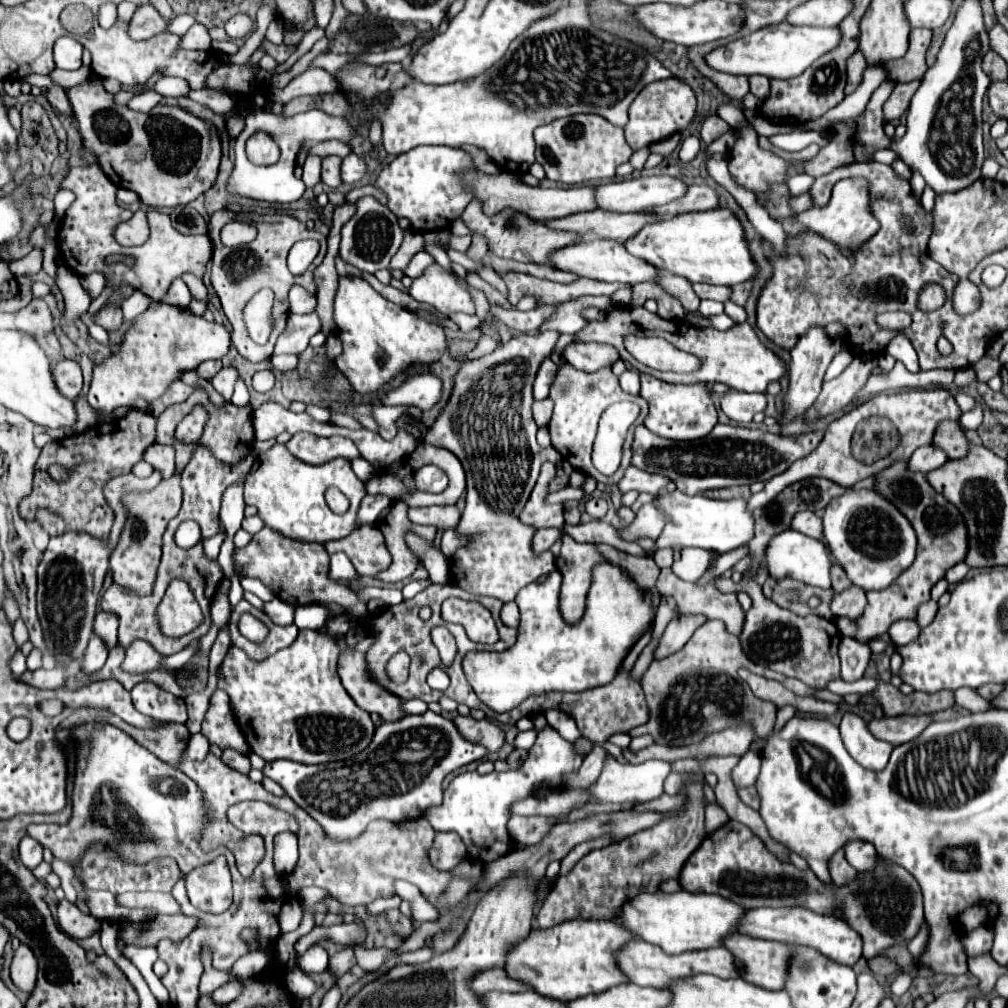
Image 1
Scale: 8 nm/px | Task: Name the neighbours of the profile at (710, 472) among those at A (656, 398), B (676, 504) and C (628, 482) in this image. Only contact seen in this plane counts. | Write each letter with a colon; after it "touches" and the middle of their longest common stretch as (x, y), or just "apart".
A: touches (674, 439)
B: touches (688, 494)
C: touches (651, 472)

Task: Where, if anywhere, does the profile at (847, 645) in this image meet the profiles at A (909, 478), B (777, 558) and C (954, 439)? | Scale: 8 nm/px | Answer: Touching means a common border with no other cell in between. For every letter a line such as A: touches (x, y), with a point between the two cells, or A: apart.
A: touches (858, 640)
B: apart
C: apart

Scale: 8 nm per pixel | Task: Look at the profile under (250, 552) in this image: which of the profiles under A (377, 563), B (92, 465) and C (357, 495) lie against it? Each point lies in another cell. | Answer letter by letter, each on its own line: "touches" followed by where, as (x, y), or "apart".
A: touches (326, 549)
B: apart
C: touches (291, 538)

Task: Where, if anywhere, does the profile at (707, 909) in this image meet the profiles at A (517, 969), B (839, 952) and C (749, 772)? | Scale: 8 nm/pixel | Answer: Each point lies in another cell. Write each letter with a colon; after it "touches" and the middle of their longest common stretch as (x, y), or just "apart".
A: touches (626, 928)
B: touches (741, 917)
C: apart

